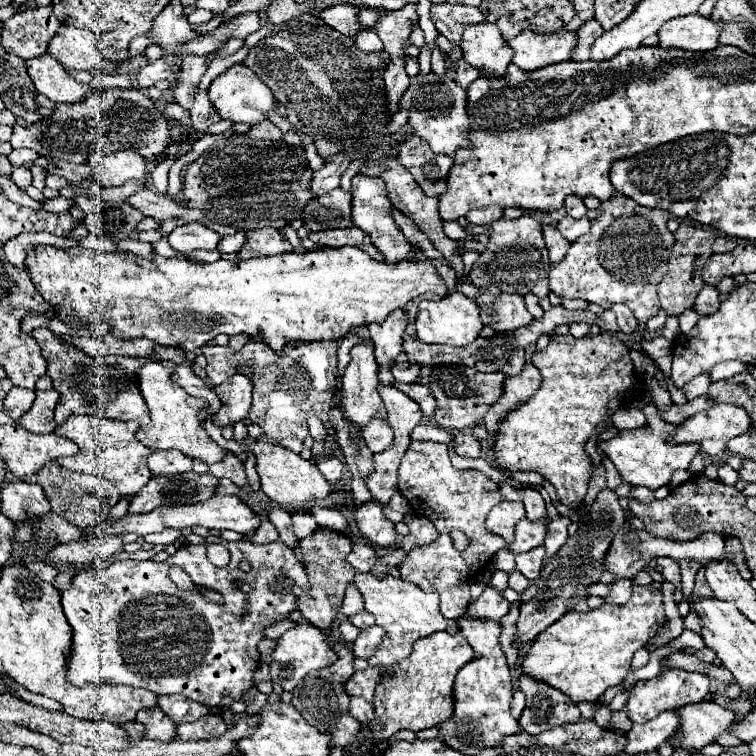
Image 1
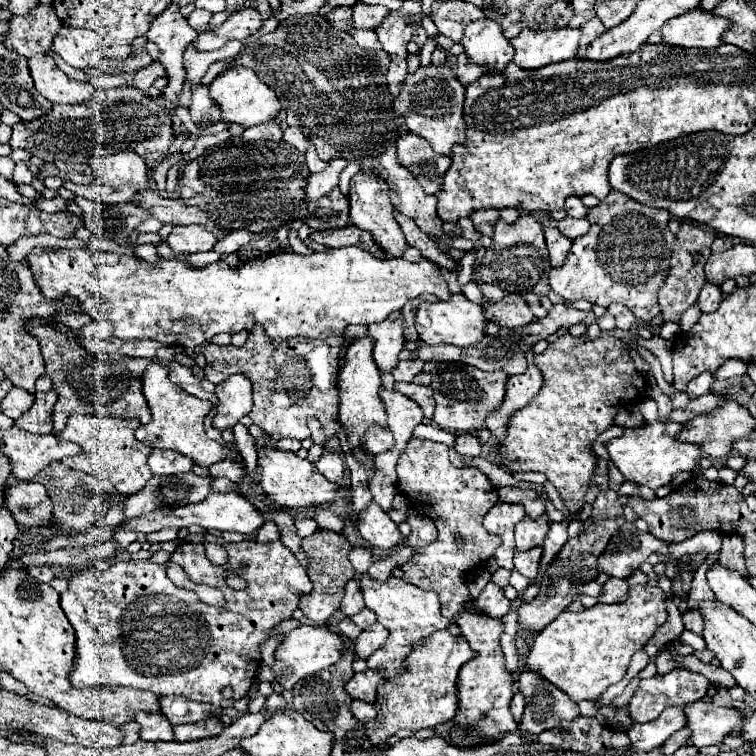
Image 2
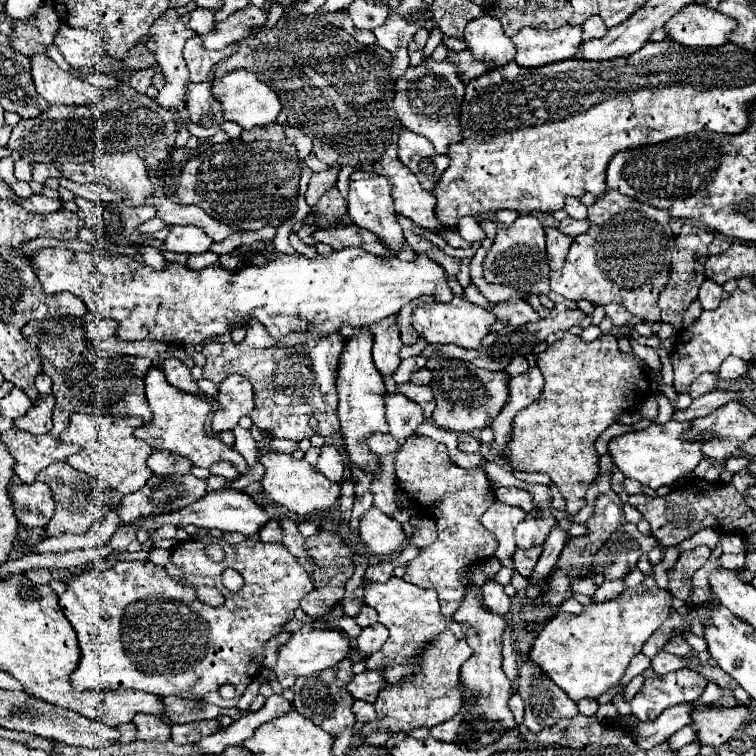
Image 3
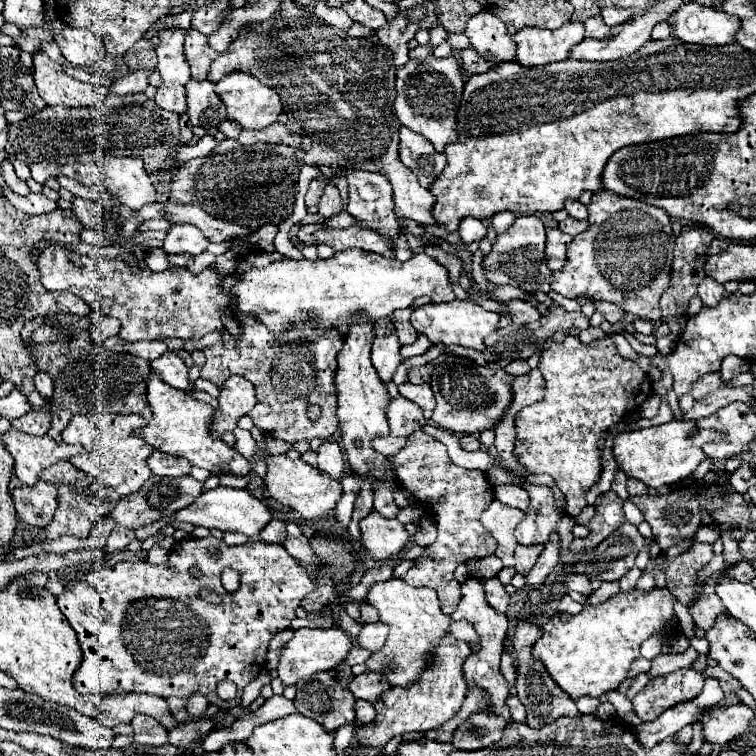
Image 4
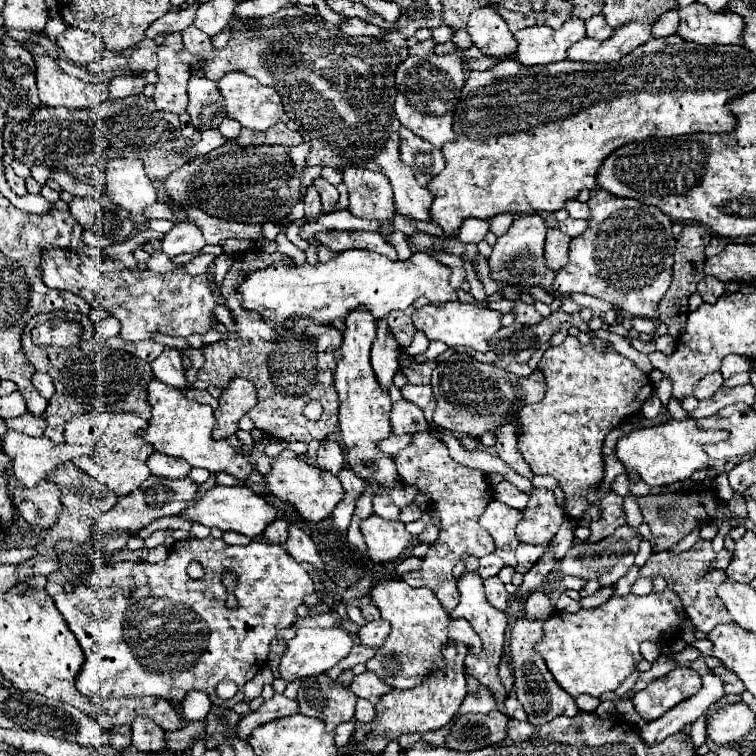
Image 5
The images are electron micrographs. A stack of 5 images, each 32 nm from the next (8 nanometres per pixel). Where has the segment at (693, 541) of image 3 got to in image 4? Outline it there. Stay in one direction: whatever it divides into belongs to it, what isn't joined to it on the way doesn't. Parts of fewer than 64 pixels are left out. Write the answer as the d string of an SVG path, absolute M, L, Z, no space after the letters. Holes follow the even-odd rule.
M710 524L710 526L704 526L700 528L696 534L694 534L694 542L702 542L702 544L714 544L716 540L720 538L720 528Z

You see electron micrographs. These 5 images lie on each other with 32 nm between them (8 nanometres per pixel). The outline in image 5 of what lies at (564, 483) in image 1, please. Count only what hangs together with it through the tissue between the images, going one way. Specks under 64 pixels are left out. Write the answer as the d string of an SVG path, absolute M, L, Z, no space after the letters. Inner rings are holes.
M566 336L560 346L550 346L538 362L538 370L544 374L546 394L540 402L524 406L518 412L518 452L534 474L548 474L558 480L558 486L566 496L564 512L578 520L590 506L586 500L588 492L598 486L604 476L602 444L606 434L628 416L638 414L642 404L654 394L654 388L648 376L634 362L620 356L612 346L598 350L594 344L582 344L576 336Z

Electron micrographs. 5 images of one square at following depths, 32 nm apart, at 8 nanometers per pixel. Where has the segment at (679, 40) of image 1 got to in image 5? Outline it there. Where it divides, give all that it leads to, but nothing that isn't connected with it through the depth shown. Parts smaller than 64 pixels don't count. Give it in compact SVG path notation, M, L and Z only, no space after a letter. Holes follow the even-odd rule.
M692 2L686 8L678 10L678 30L676 34L682 36L688 42L696 42L696 44L704 44L704 46L714 46L714 44L740 44L740 36L744 30L744 20L738 14L730 14L730 12L710 12L704 4Z

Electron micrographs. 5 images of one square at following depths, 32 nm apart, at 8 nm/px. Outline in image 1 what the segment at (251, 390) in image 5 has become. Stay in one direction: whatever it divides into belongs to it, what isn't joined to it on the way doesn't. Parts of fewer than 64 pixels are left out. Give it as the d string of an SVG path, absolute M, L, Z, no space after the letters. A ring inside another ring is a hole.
M234 374L228 382L214 386L214 392L222 400L222 408L214 416L214 424L226 426L248 416L252 404L252 382L246 376Z

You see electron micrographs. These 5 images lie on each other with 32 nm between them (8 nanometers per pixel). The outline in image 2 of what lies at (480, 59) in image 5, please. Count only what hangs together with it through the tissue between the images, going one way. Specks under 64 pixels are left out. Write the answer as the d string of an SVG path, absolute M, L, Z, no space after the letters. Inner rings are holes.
M460 54L458 60L456 60L456 78L462 86L468 86L472 84L474 80L478 80L480 76L484 74L484 68L478 66L478 64L472 64L466 54Z

